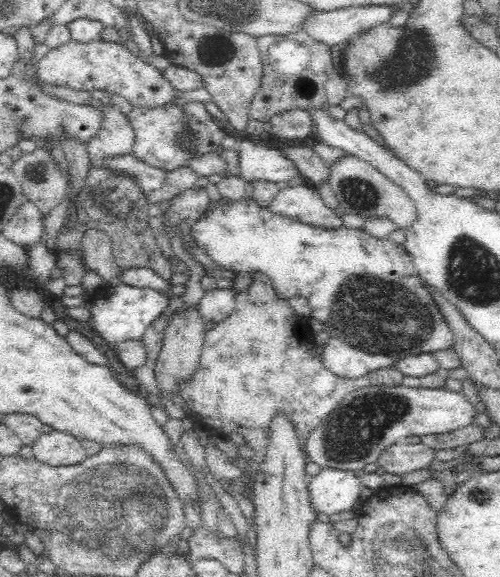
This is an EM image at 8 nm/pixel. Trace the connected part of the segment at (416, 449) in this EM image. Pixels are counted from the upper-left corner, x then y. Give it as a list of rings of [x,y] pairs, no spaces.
[[[398,442],[383,448],[376,464],[380,472],[404,476],[408,472],[429,466],[434,460],[434,454],[435,450],[424,443]]]

